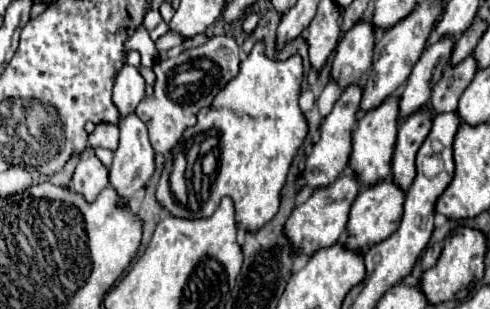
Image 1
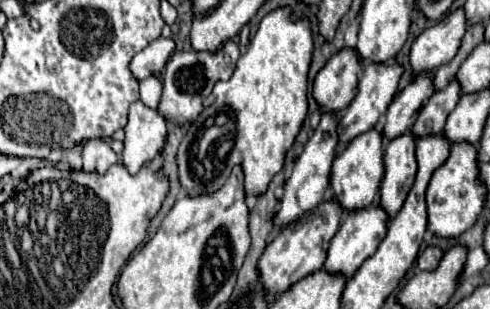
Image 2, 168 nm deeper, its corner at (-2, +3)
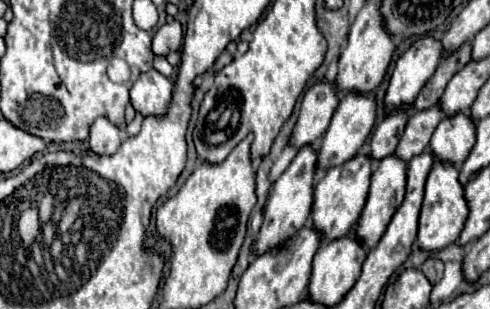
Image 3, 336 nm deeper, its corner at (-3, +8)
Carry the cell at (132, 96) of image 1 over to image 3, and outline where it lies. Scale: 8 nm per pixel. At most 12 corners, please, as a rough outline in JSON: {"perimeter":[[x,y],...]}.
{"perimeter":[[164,24],[152,40],[154,56],[180,50],[182,26]]}

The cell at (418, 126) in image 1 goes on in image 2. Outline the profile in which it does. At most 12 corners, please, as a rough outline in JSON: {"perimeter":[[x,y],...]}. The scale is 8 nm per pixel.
{"perimeter":[[411,133],[385,141],[379,207],[401,209],[417,173]]}

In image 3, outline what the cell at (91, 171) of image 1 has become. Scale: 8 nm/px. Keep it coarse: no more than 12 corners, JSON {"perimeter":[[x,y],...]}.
{"perimeter":[[106,118],[90,128],[90,152],[112,156],[122,144],[120,130]]}

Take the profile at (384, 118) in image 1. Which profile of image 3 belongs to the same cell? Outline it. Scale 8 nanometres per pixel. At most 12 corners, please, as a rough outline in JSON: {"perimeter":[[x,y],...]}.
{"perimeter":[[374,160],[328,168],[314,188],[312,222],[324,238],[356,226]]}

